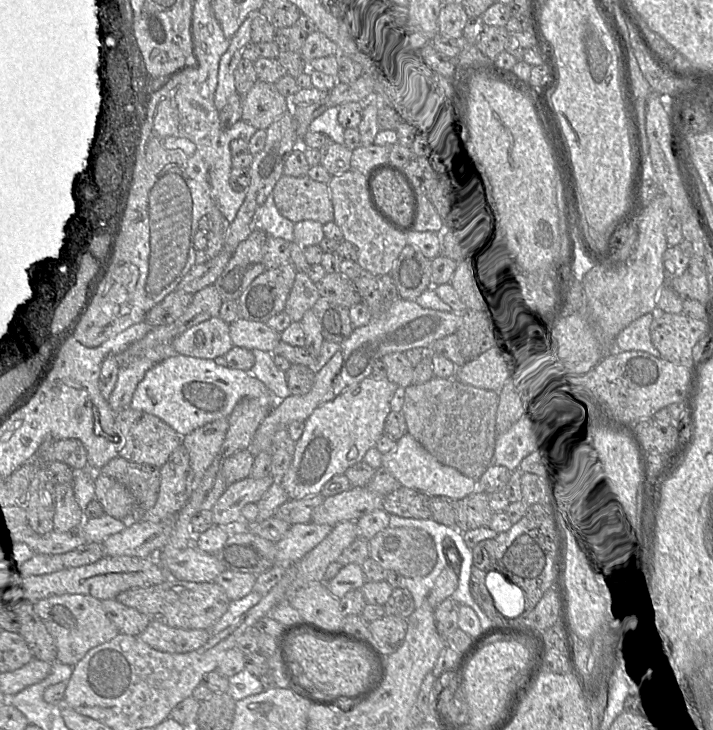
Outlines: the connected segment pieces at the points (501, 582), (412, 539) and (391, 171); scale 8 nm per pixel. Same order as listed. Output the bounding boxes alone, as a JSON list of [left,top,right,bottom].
[[485,572,525,619],[369,527,437,578],[374,167,413,223]]

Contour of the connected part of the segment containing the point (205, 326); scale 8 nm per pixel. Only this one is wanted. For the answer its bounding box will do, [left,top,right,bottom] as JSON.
[172,317,232,359]

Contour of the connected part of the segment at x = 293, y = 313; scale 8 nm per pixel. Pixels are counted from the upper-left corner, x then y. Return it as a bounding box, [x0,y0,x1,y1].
[284,271,320,321]

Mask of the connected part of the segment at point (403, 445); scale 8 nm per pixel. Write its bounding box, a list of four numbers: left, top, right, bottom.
[382,432,477,500]

